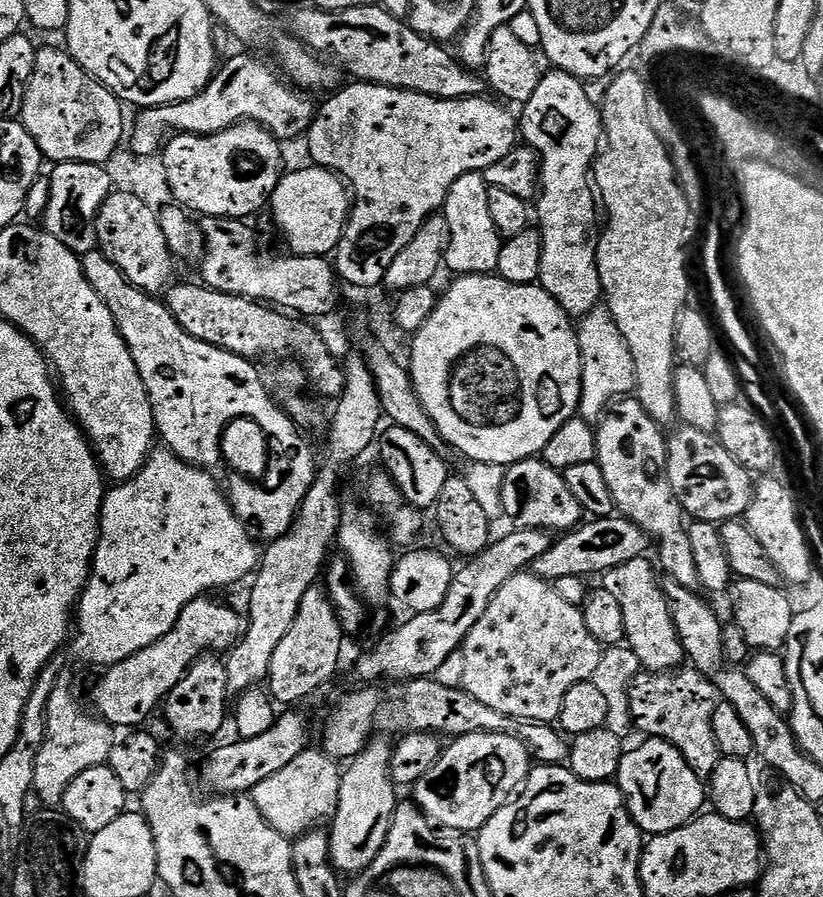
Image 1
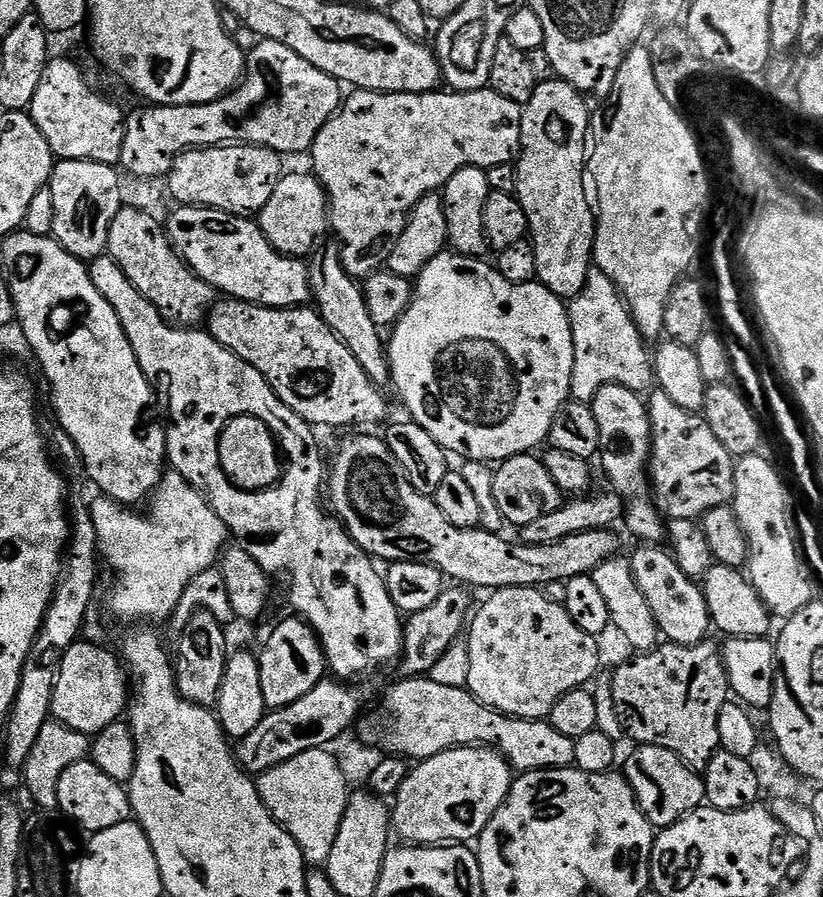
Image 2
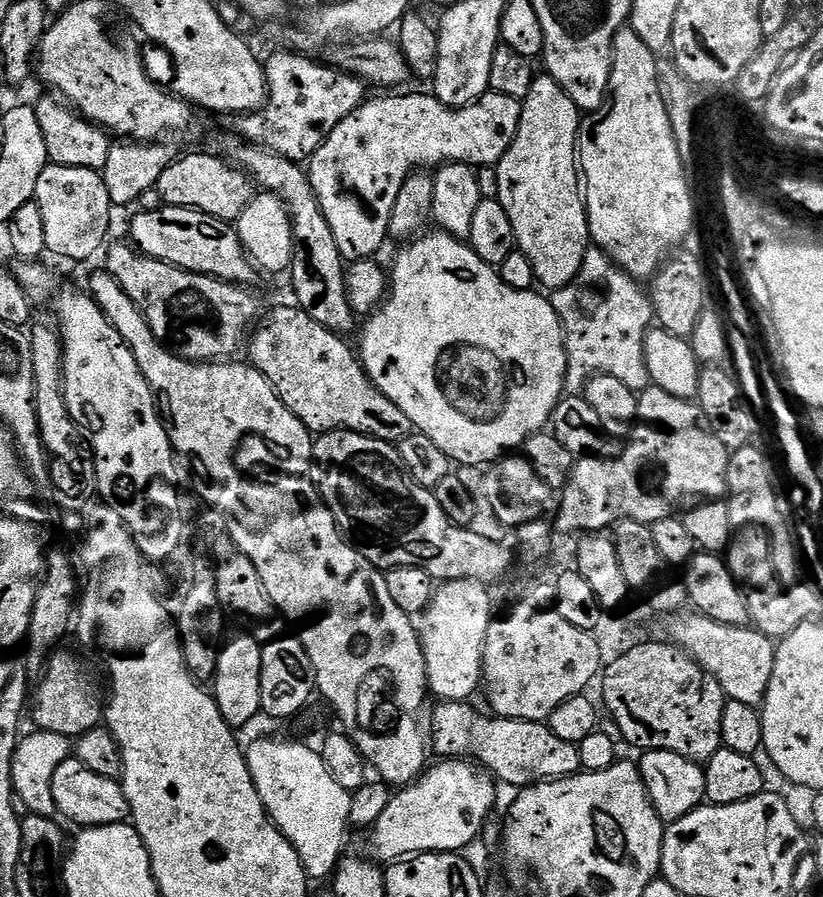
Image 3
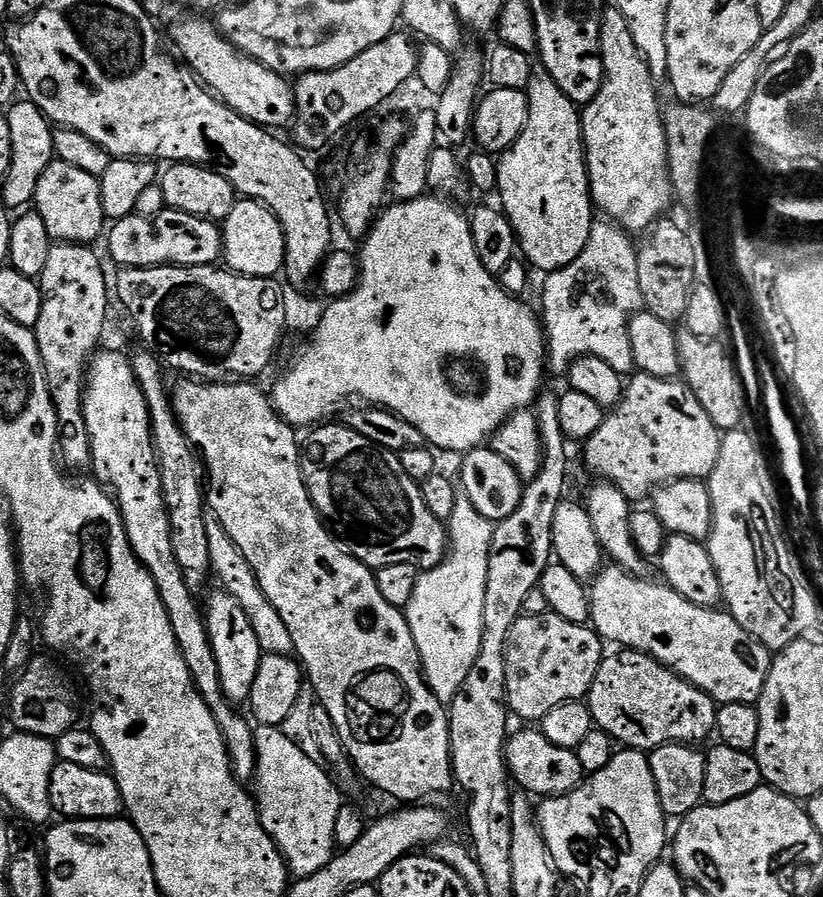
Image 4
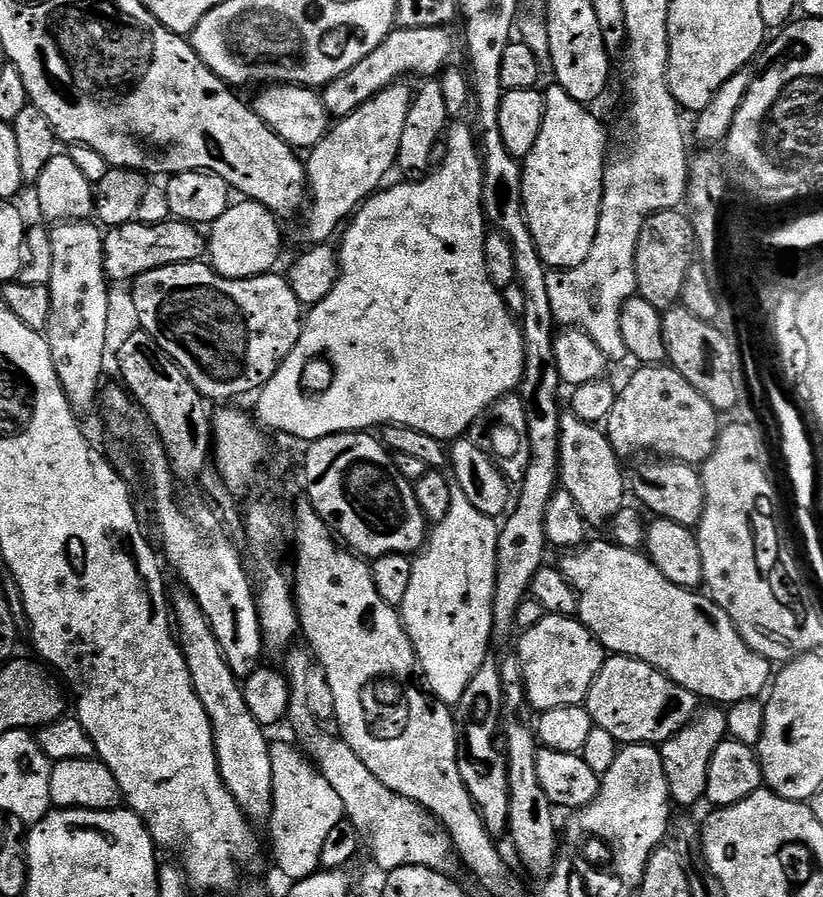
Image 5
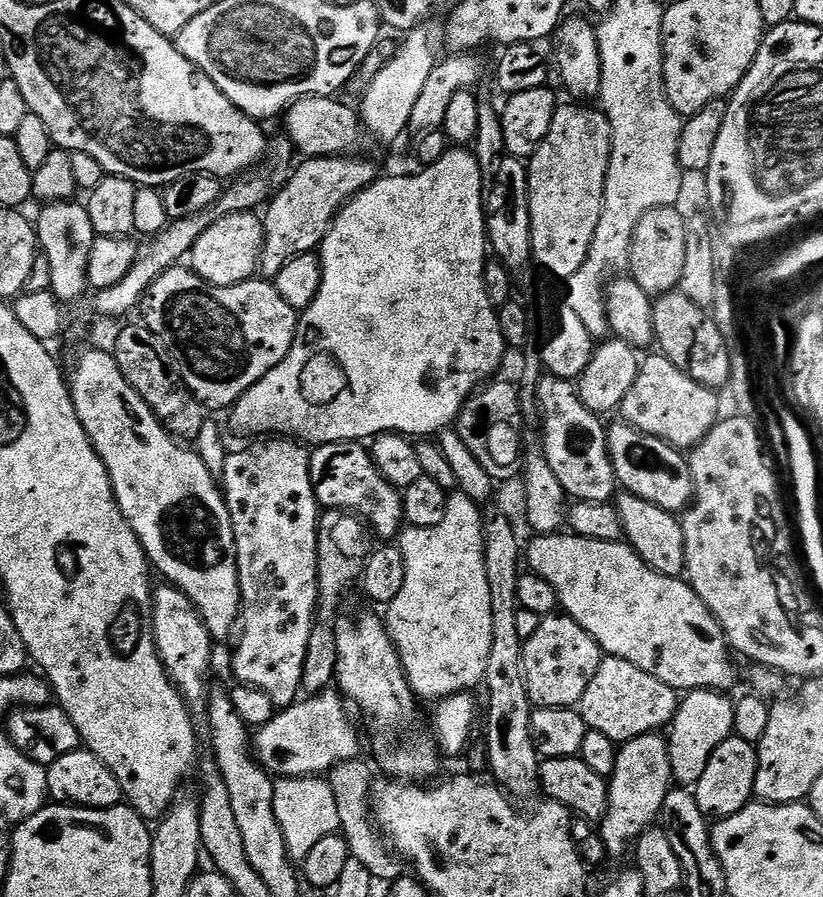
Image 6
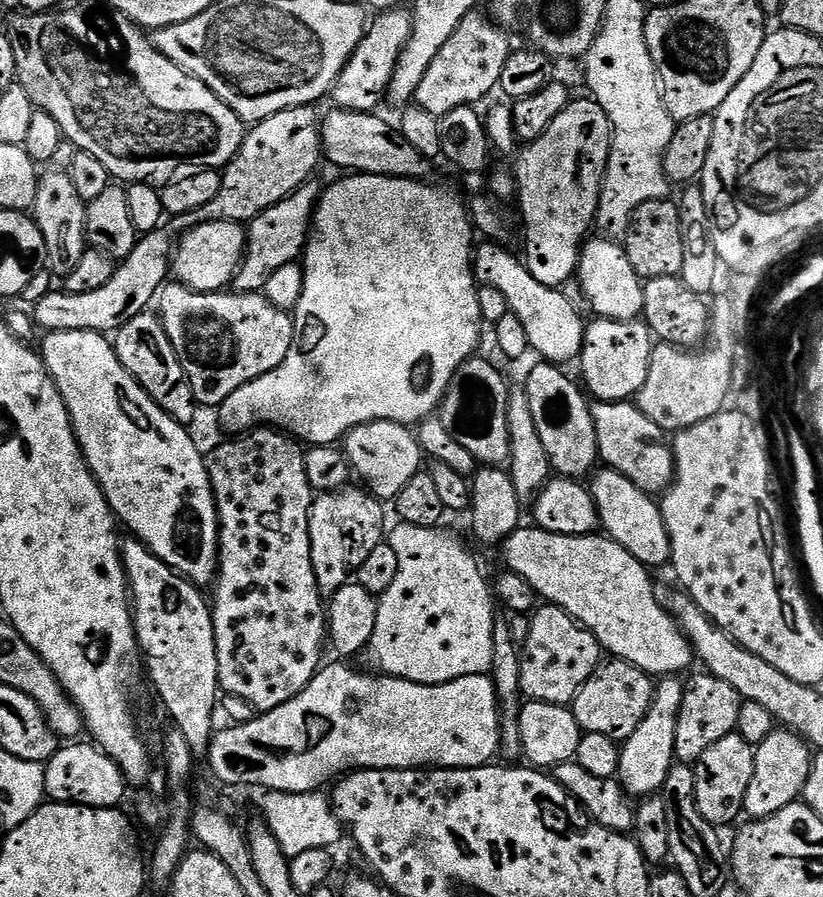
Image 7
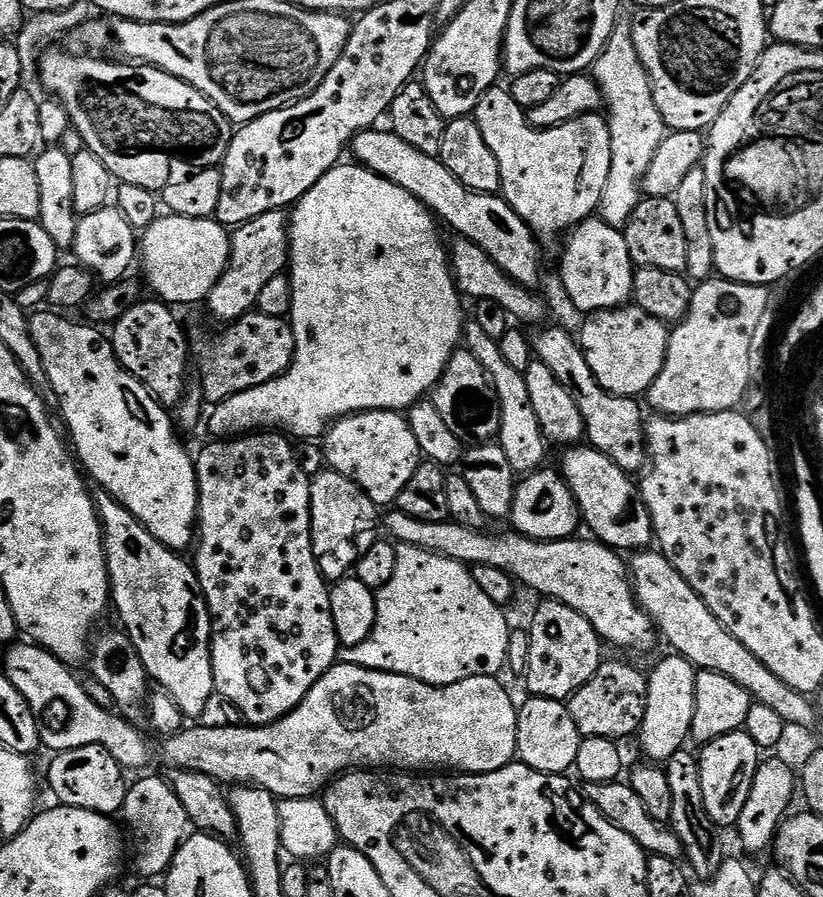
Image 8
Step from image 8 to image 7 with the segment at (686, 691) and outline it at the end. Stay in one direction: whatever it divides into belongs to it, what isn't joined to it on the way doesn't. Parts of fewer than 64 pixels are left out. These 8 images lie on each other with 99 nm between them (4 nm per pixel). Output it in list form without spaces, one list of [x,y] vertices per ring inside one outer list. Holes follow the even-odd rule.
[[[664,678],[655,685],[652,694],[652,705],[642,718],[642,726],[630,734],[630,738],[623,741],[620,750],[620,771],[618,779],[633,798],[647,798],[655,796],[663,789],[666,774],[670,774],[672,765],[676,760],[676,747],[674,738],[678,730],[678,718],[682,710],[685,681],[680,678]]]

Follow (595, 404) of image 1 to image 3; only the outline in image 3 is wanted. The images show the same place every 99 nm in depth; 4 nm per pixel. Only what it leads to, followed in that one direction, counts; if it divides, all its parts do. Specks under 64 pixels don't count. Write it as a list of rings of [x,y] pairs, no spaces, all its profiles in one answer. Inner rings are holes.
[[[592,246],[584,255],[580,273],[569,284],[551,293],[554,310],[564,322],[564,348],[568,352],[568,373],[564,379],[564,390],[567,395],[581,395],[585,384],[592,376],[618,378],[618,382],[626,382],[626,386],[630,386],[630,390],[637,394],[649,387],[644,339],[648,329],[653,327],[654,313],[649,293],[640,288],[643,287],[624,269],[619,268],[607,254]]]

